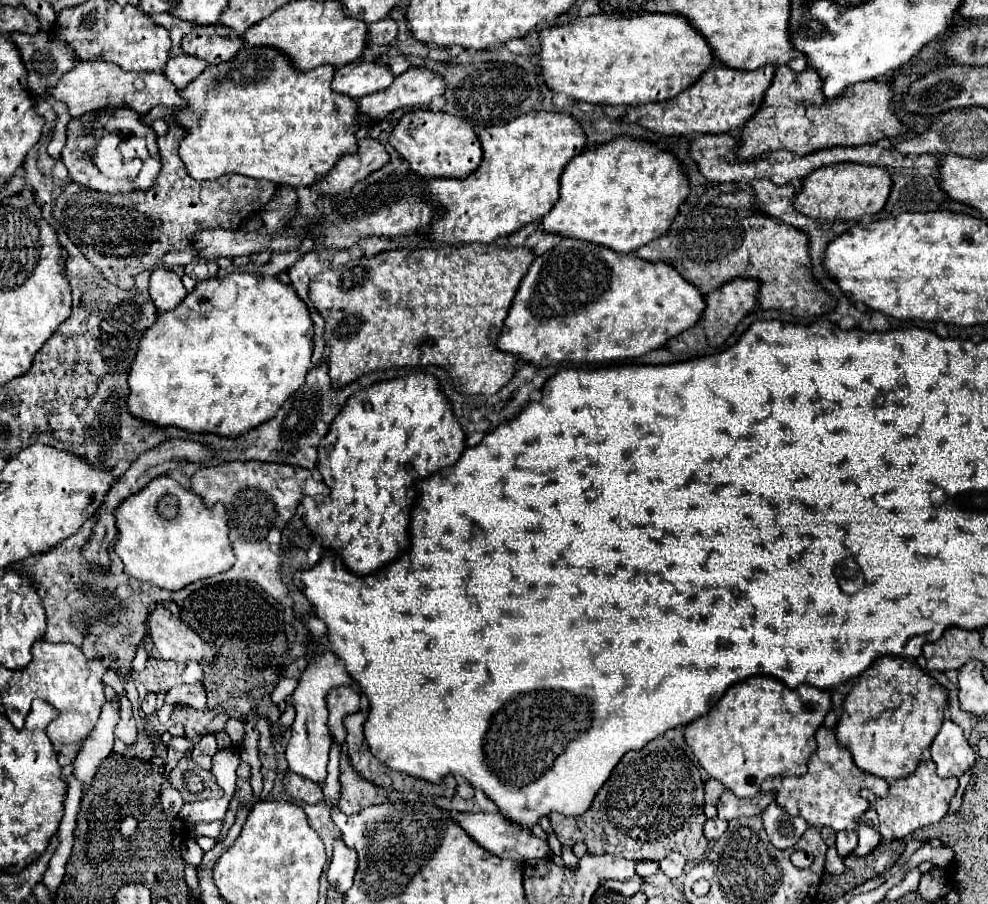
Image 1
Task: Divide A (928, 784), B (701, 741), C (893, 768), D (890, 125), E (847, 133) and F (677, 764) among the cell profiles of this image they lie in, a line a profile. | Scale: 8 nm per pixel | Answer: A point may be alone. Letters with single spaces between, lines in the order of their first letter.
A
B
C
D E
F

